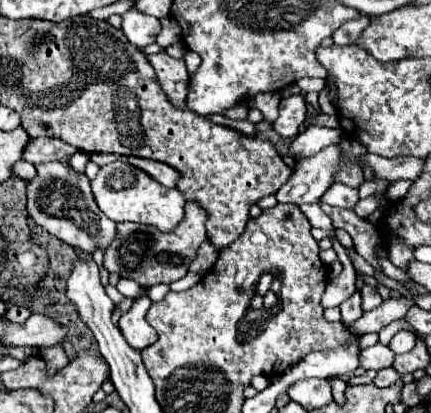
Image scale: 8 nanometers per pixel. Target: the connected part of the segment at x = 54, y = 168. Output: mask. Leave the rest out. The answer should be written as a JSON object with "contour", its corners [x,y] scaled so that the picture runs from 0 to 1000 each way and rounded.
{"contour":[[[142,390],[90,395],[81,409],[86,429],[63,438],[63,521],[123,574],[165,598],[183,598],[202,613],[216,613],[220,603],[244,608],[267,574],[267,540],[258,540],[220,496],[202,424],[179,419]]]}

